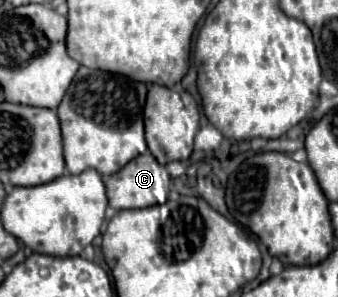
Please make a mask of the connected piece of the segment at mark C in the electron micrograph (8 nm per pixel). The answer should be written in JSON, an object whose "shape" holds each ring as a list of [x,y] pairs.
{"shape":[[[150,153],[138,155],[122,171],[106,179],[106,195],[110,207],[114,209],[142,209],[142,207],[162,205],[168,199],[168,191],[170,191],[170,175]]]}

